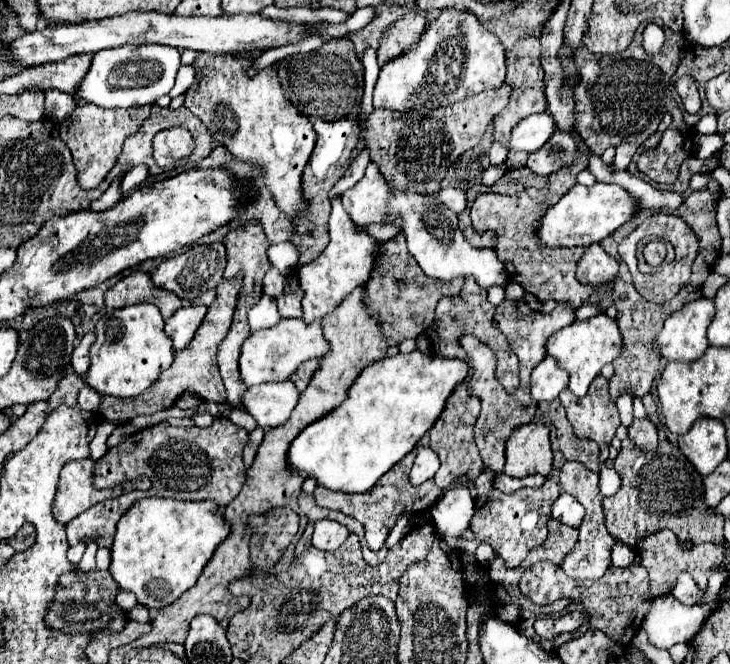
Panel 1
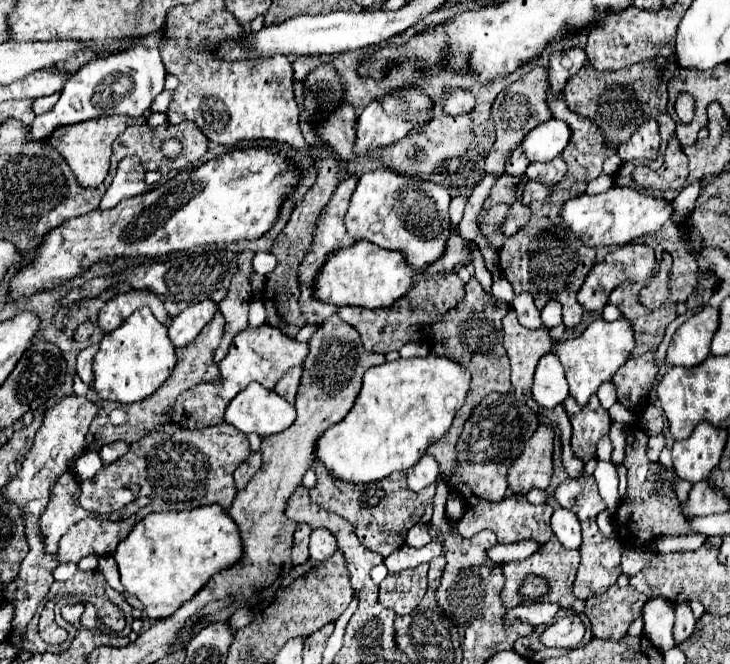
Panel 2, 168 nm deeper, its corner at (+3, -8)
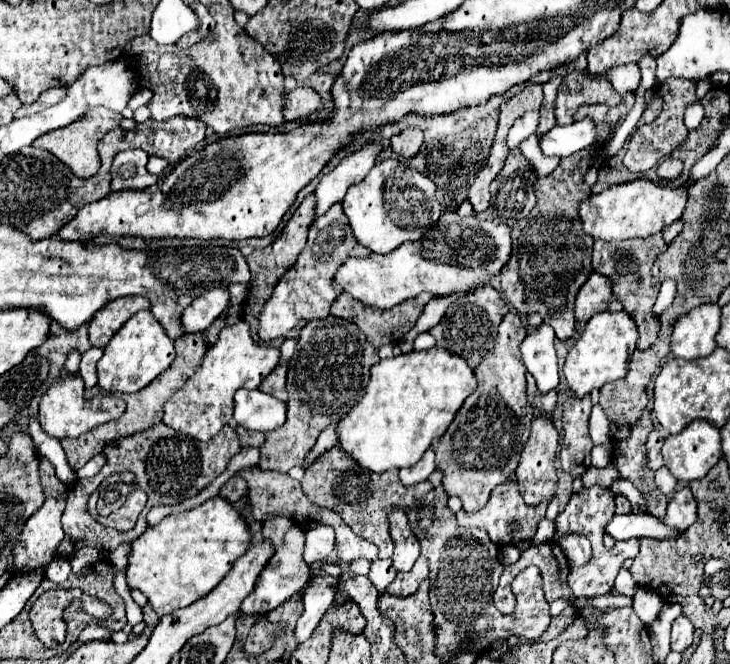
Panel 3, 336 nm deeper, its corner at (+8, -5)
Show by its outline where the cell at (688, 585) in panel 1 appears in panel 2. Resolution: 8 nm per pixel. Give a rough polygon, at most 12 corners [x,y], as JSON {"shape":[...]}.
{"shape":[[686,602],[676,604],[676,646],[692,636],[696,618]]}

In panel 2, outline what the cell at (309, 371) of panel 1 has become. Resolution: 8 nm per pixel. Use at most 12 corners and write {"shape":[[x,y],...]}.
{"shape":[[300,366],[290,368],[274,386],[274,392],[284,396],[294,404],[298,384]]}

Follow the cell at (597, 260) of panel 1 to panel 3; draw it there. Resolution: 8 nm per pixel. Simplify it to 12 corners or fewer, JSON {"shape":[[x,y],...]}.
{"shape":[[593,273],[577,293],[577,321],[589,321],[611,301],[609,277]]}

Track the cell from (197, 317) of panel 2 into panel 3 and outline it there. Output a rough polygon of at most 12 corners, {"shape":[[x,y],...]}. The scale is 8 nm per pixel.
{"shape":[[227,289],[199,295],[181,315],[185,333],[205,331],[229,307]]}

